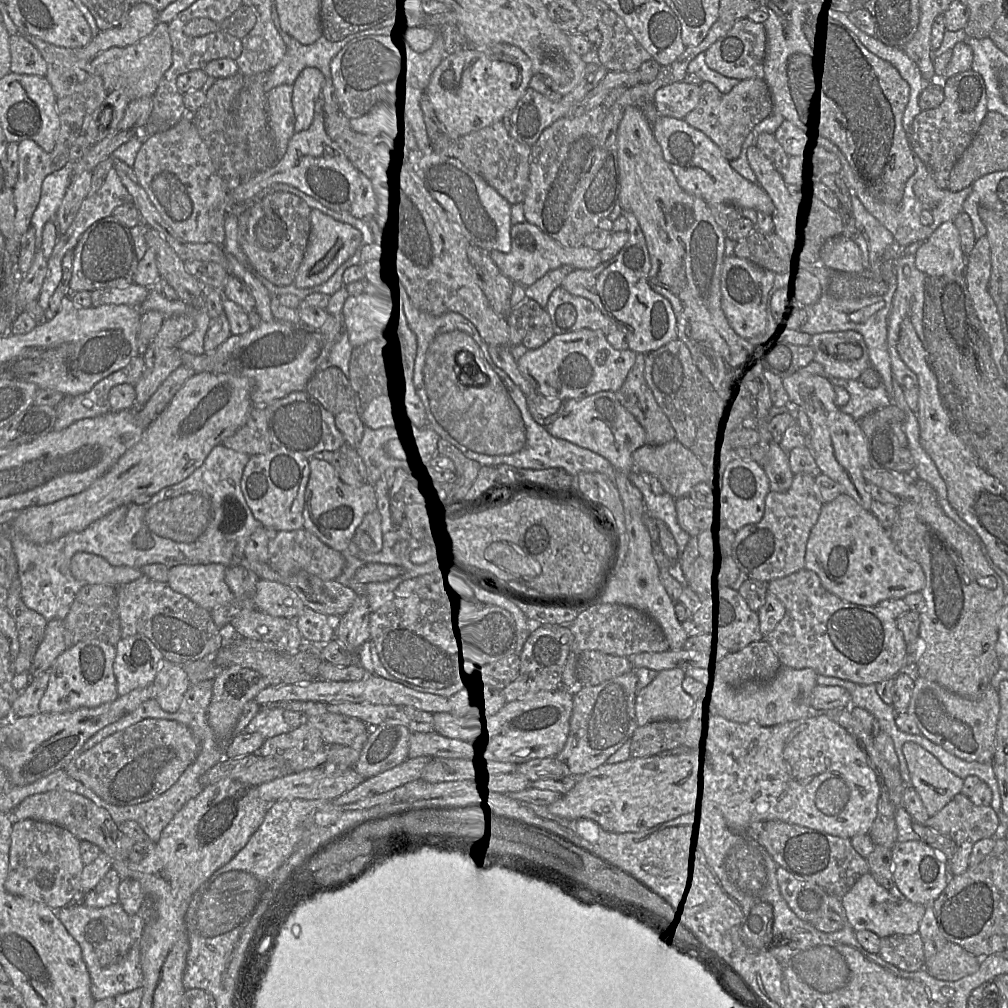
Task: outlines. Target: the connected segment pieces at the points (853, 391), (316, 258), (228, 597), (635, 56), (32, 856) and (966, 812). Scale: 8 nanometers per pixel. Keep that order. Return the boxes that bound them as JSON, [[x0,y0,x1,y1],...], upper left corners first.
[[829,377,892,421],[293,209,356,288],[167,564,234,611],[597,9,652,72],[4,819,85,911],[925,792,999,876]]

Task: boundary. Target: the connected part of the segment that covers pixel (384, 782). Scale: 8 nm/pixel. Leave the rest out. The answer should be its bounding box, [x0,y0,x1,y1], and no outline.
[332,756,432,806]

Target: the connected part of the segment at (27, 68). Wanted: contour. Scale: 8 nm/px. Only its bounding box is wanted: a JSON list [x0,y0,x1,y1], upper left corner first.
[9,35,47,76]

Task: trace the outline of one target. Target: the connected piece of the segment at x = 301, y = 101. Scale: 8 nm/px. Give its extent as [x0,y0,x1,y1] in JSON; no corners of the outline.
[292,67,325,133]

